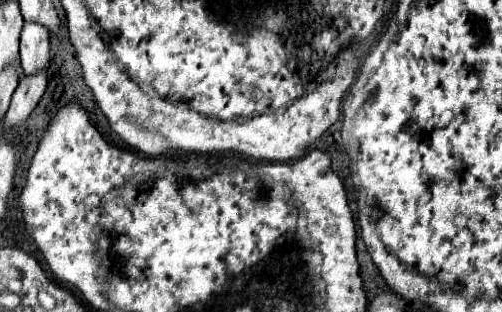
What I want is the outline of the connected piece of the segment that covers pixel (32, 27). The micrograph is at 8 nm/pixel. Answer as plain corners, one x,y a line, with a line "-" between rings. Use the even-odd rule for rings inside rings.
25,23
21,33
21,67
25,75
49,67
49,31
39,23

